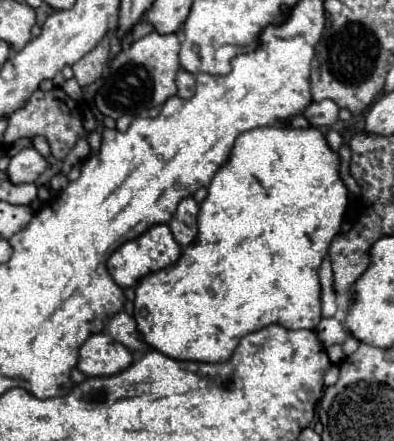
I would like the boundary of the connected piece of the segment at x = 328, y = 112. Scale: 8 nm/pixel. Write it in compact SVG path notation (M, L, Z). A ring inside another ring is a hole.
M321 100L307 106L303 114L311 126L331 126L339 116L339 106L333 100Z

